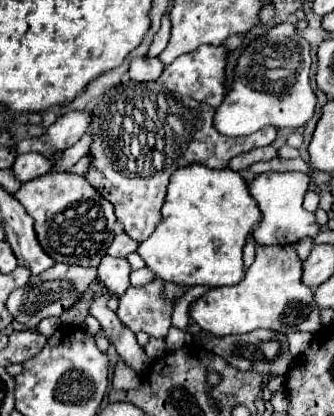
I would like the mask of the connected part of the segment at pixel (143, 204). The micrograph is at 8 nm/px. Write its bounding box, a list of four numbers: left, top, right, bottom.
[84,46,276,242]

